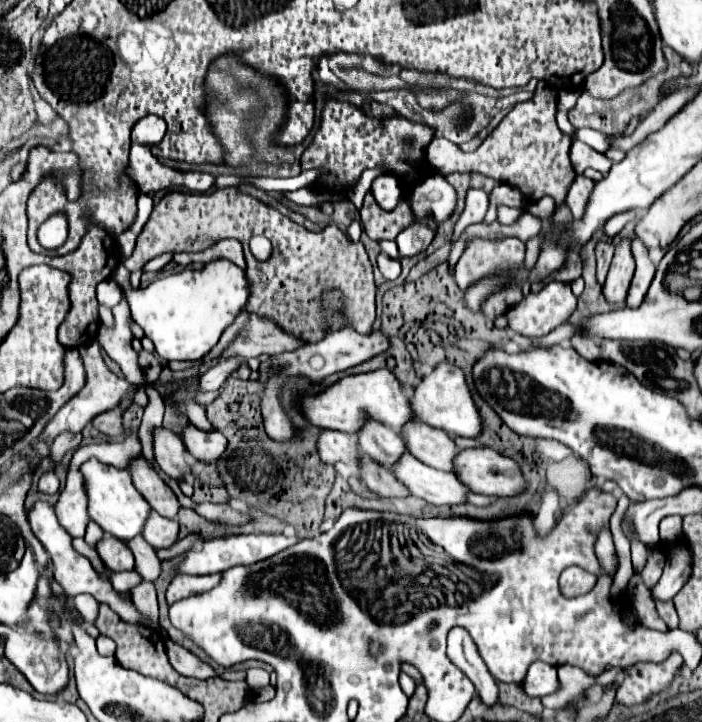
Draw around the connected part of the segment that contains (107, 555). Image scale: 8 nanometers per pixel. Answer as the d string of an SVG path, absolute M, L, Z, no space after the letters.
M110 534L104 536L104 540L100 540L98 554L100 554L102 562L114 572L134 570L134 554L130 552L130 548L126 548L126 544L122 540L118 540Z

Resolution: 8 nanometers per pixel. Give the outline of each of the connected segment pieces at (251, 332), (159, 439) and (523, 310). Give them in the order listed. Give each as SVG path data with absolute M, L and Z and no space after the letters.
M252 314L248 326L236 336L236 340L224 352L224 358L236 354L244 356L246 360L260 354L276 356L282 352L292 352L304 344L306 342L302 338L284 332L274 320Z
M164 426L152 428L152 440L154 440L154 460L156 464L174 480L188 474L188 464L184 460L184 444L178 434L172 430L166 430Z
M548 282L540 292L530 292L514 308L510 308L510 312L506 312L506 318L508 318L506 330L512 330L528 338L540 338L540 336L550 334L560 324L568 322L574 310L576 310L576 296L572 294L570 284Z

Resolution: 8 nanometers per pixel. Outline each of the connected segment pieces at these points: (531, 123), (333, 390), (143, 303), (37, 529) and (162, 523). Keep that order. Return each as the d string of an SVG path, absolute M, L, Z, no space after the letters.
M542 80L538 82L530 102L516 104L476 152L466 154L446 138L434 138L426 154L428 162L444 176L452 172L482 172L504 184L516 186L526 198L532 198L534 202L542 196L552 196L556 204L560 204L576 178L568 158L570 144L570 136L554 130L554 86Z
M374 370L366 374L344 376L342 380L324 388L322 392L304 396L298 404L310 424L318 428L340 430L340 432L358 432L358 428L362 426L364 414L368 414L370 418L382 424L388 424L396 432L398 428L402 428L402 424L406 424L406 420L412 418L408 396L402 392L400 382L394 378L390 370Z
M212 260L202 270L182 270L152 282L146 288L130 290L128 270L118 266L112 276L128 294L128 304L134 322L154 342L156 354L162 360L196 360L208 354L222 332L244 310L250 296L246 272L228 260Z
M36 502L34 508L30 510L30 526L32 526L34 536L42 542L42 546L46 548L46 552L52 558L52 564L54 564L54 580L62 586L62 590L68 596L74 596L74 594L80 594L80 592L88 592L98 602L110 604L110 608L114 608L114 612L118 612L118 616L122 616L122 620L126 620L126 622L140 622L140 616L138 616L132 600L122 600L116 594L116 590L112 588L112 584L110 582L104 582L96 574L96 570L92 568L90 560L86 556L74 552L74 548L72 548L72 536L58 524L58 518L54 516L52 504L48 504L48 502Z
M150 510L142 536L152 548L168 548L178 540L178 520L164 518L158 512Z

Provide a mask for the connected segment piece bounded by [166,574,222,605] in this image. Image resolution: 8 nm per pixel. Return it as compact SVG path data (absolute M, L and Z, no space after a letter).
M180 574L176 578L172 578L172 582L166 588L166 600L168 605L174 602L194 596L194 594L202 594L210 588L214 588L220 582L222 574L210 574L210 576L188 576L188 574Z

